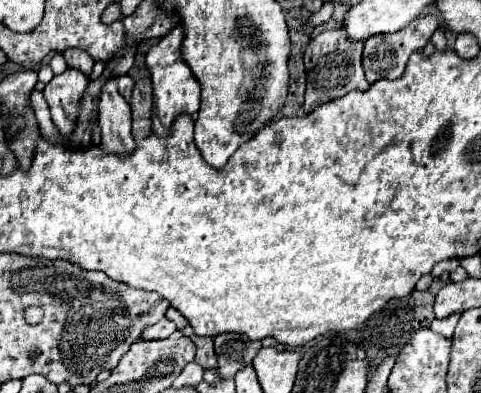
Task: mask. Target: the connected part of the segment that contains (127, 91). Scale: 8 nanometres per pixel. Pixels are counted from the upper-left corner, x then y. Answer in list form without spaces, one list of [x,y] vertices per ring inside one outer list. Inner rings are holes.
[[[119,76],[119,78],[117,78],[117,88],[119,88],[121,96],[123,96],[127,102],[131,100],[133,86],[135,86],[135,82],[133,82],[133,78],[131,78],[131,76]]]

